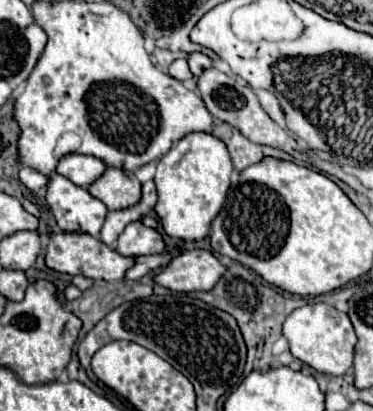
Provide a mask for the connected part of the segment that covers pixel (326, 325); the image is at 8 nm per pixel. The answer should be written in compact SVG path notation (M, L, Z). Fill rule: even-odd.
M310 303L292 311L284 323L284 337L290 345L290 353L296 359L324 375L346 375L352 369L356 333L350 317L328 303Z

